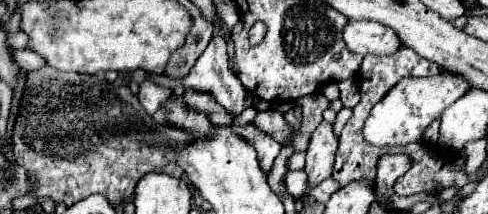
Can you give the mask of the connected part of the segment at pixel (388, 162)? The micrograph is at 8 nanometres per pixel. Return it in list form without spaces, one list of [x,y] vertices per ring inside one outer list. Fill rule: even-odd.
[[[382,155],[378,159],[376,177],[376,195],[392,196],[392,183],[396,183],[401,175],[411,167],[408,155]]]

